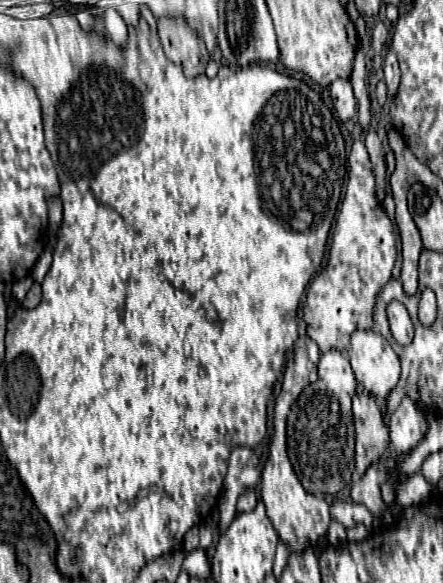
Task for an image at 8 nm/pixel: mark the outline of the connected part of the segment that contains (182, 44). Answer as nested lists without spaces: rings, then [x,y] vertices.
[[[161,17],[157,19],[158,36],[163,45],[163,51],[169,61],[183,69],[187,77],[197,77],[205,73],[209,53],[205,49],[203,39],[189,29],[185,19]]]

